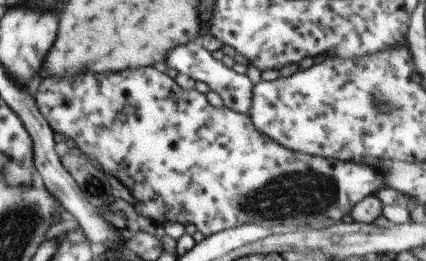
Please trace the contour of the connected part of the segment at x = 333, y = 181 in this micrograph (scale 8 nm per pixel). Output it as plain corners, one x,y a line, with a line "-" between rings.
140,67
135,69
126,69
118,74
96,74
96,72
82,72
74,74
72,78
68,76
61,77
56,75
43,76
38,86
36,104
42,113
42,116
49,121
49,125
54,132
64,134
68,143
76,148
81,154
84,154
90,161
98,162
103,170
117,178
126,188
128,188
132,198
134,198
134,210
144,216
158,222
158,202
164,206
166,218
170,222
180,222
194,224
197,230
204,236
209,237
224,229
231,229
245,224
259,224
265,227
277,227
287,224
308,225
313,229
323,229
331,227
333,224
340,223
343,218
350,214
352,207
368,195
374,195
385,187
385,180
380,172
371,165
364,162
344,162
339,160
325,159
323,156
310,156
306,153
287,149
284,145
278,144
275,140
268,138
261,133
252,122
248,115
243,115
228,107
214,107
208,103
206,95
200,93
197,89
183,89
175,80
172,73
166,72
162,67

